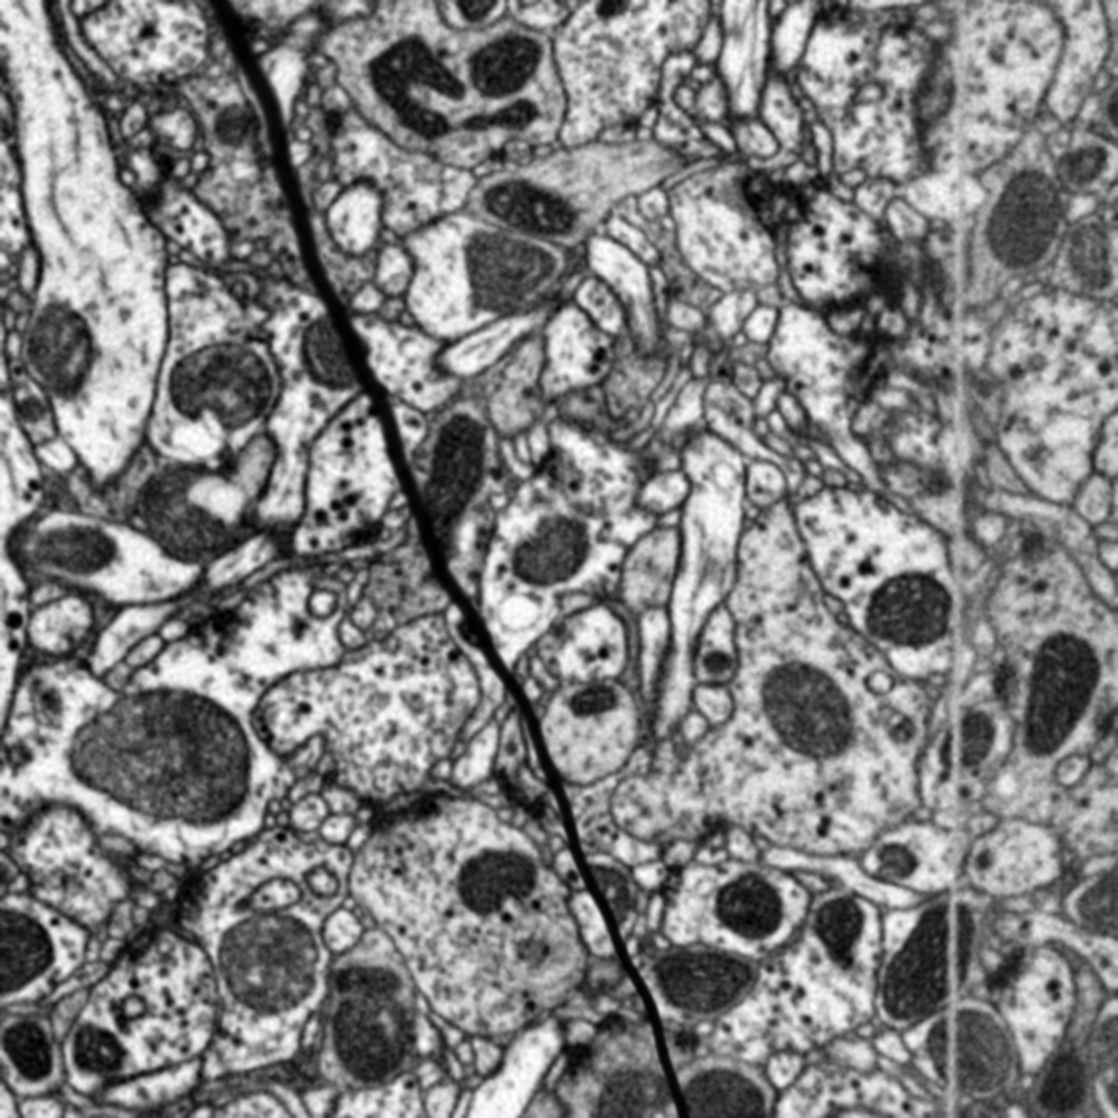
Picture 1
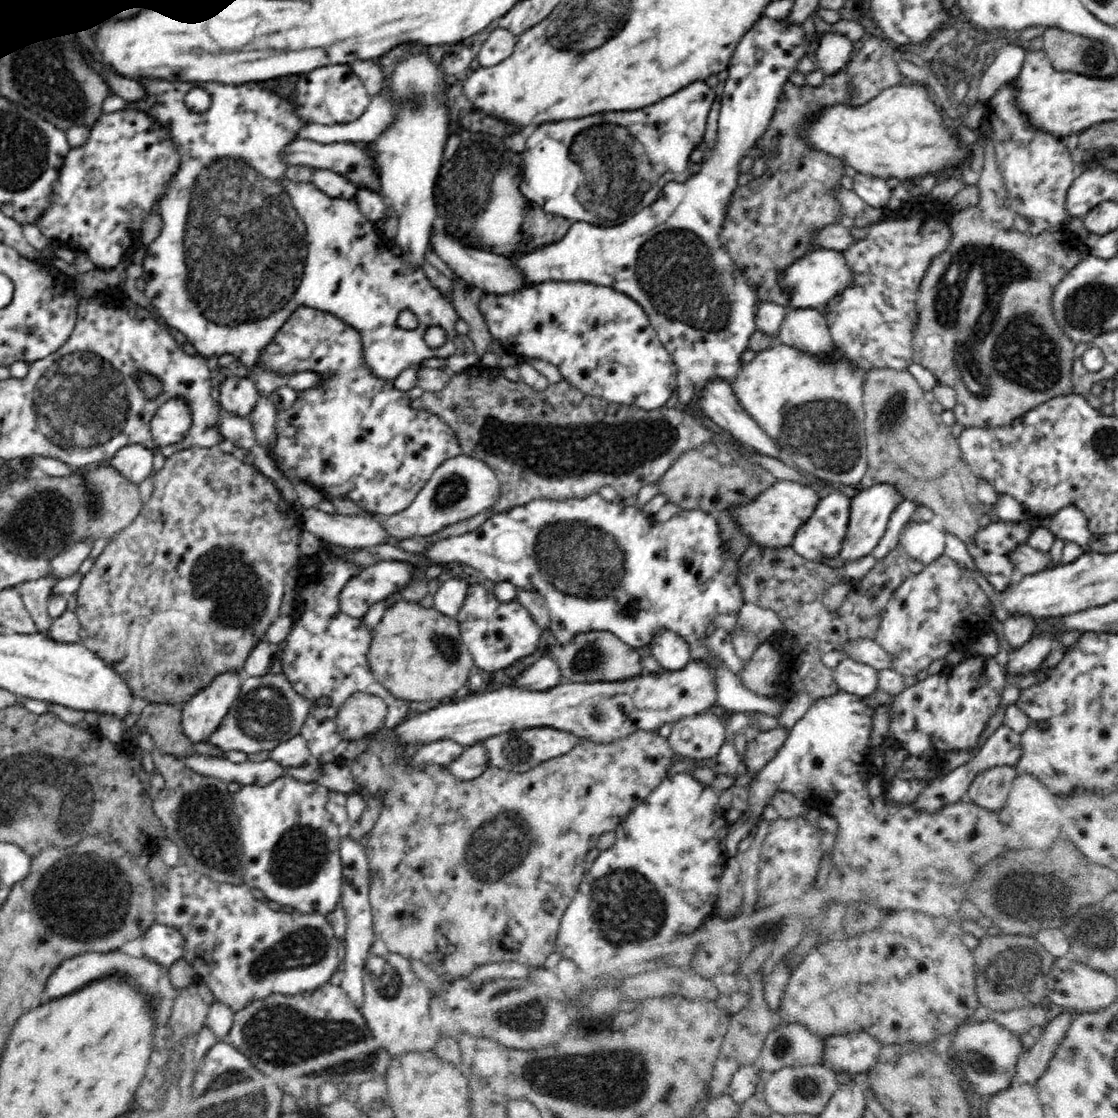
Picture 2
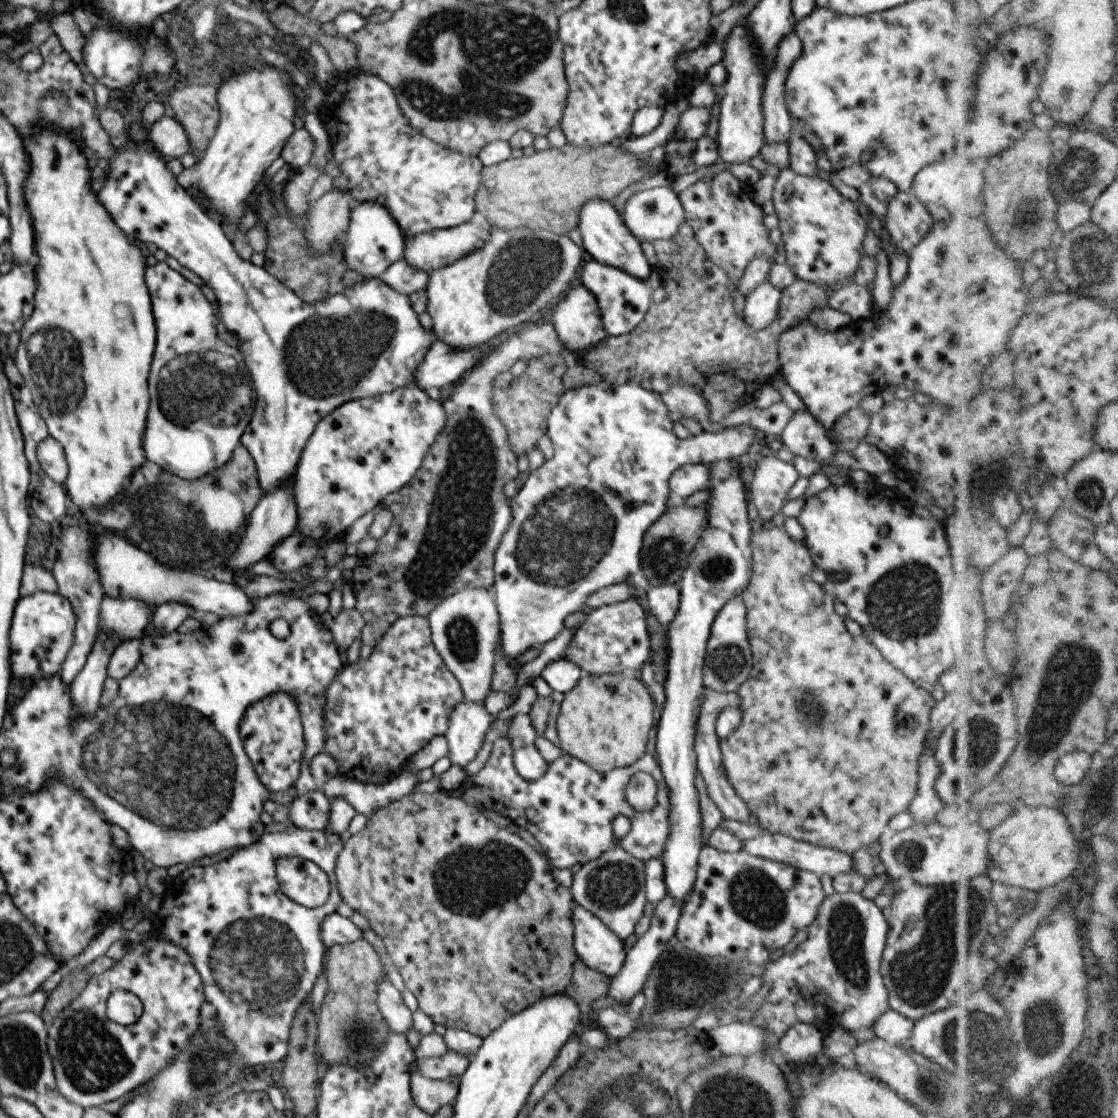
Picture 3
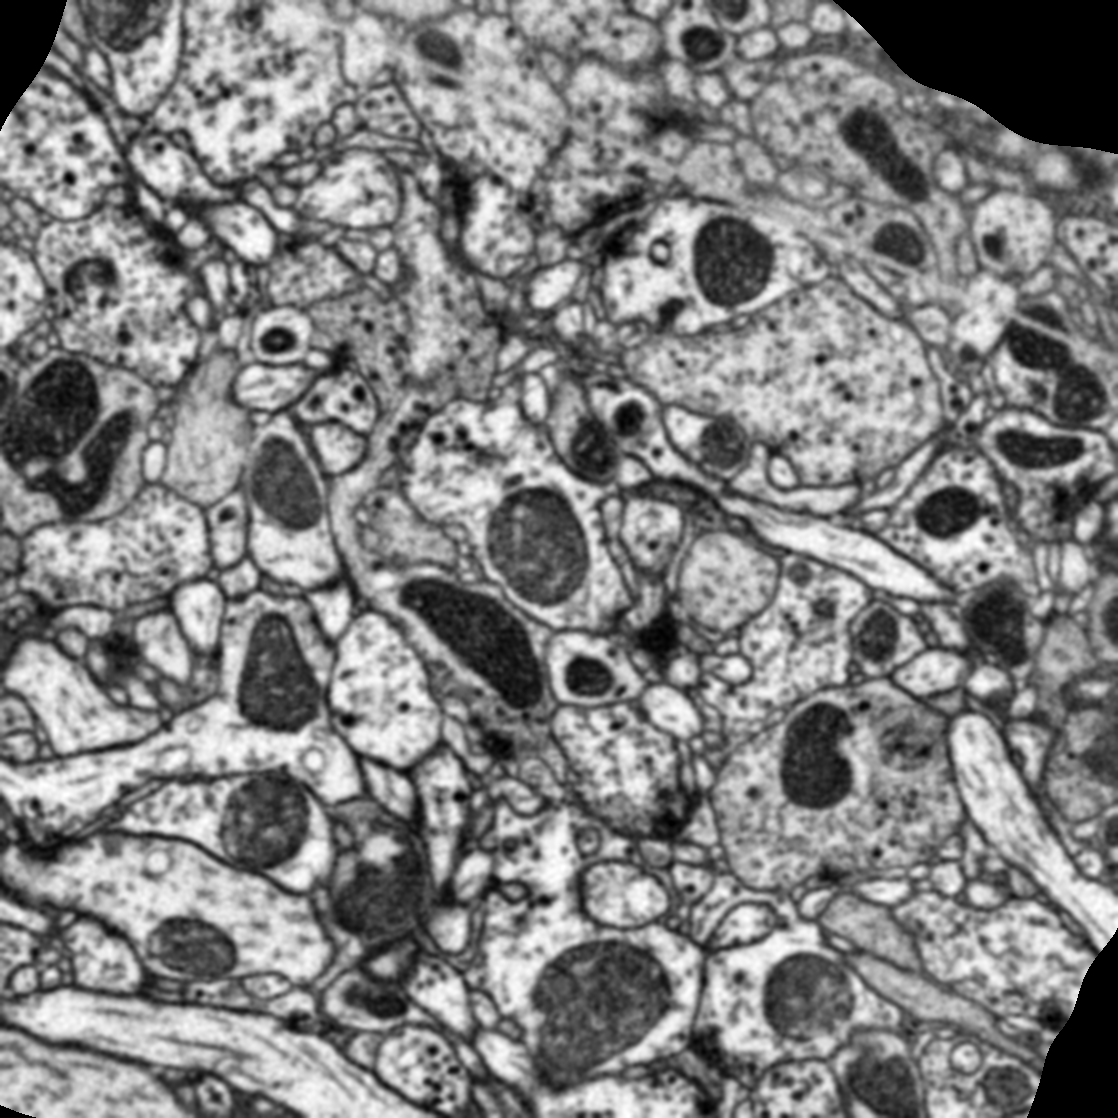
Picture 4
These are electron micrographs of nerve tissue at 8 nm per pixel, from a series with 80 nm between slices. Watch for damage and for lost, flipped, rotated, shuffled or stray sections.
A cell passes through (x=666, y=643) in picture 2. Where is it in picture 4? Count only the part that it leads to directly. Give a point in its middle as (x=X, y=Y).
(x=536, y=403)

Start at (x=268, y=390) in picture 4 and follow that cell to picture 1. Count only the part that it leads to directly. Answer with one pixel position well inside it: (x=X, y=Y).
(x=625, y=274)

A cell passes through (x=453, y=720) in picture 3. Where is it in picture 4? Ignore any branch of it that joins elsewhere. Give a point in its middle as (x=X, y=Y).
(x=672, y=710)

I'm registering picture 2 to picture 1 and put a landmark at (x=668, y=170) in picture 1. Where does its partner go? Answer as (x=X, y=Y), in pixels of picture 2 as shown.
(x=968, y=547)

